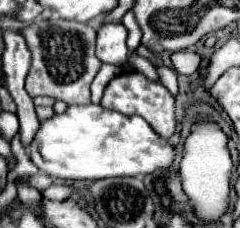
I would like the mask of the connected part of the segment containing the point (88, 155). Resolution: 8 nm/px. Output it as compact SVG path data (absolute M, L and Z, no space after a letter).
M72 105L62 115L44 121L30 145L34 165L58 179L106 179L106 177L138 177L154 171L170 169L174 147L160 137L140 115L122 115L102 105Z

